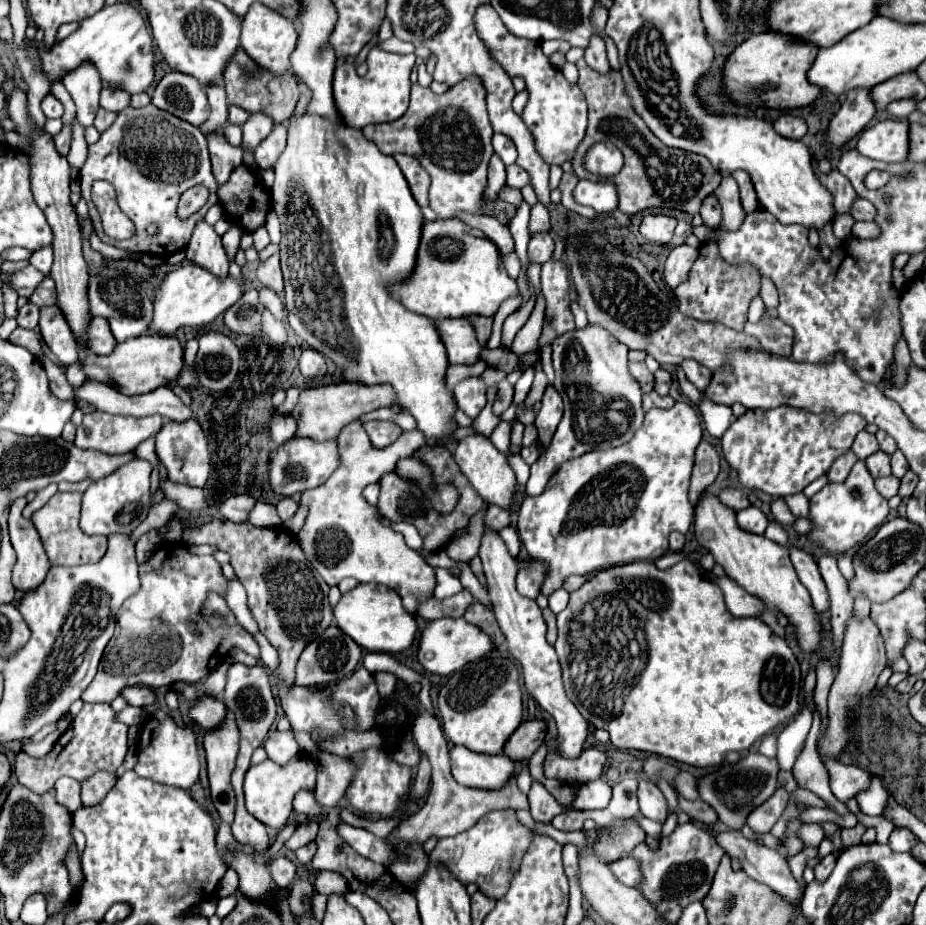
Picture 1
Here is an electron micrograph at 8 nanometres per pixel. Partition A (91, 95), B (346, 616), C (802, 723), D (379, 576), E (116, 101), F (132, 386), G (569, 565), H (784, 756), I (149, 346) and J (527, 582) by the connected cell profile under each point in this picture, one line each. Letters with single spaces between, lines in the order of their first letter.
A
B
C H
D
E
F I
G
J

